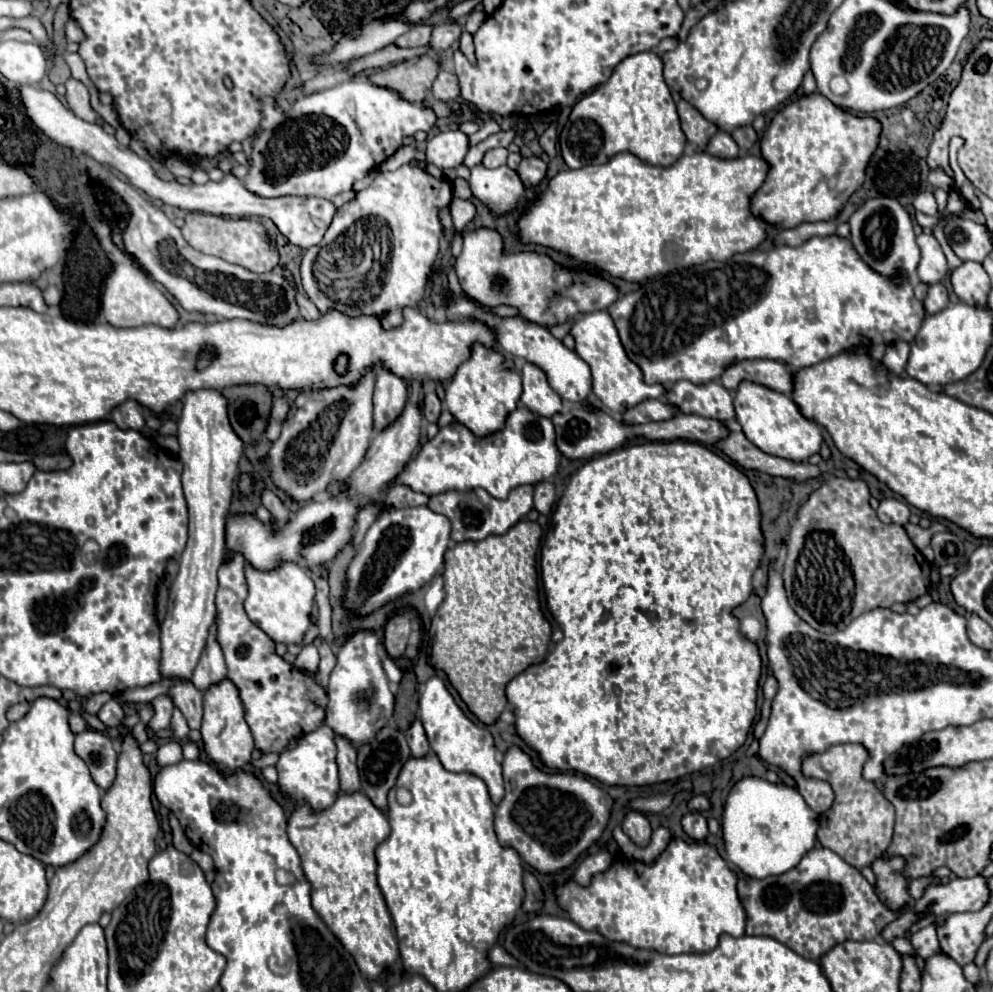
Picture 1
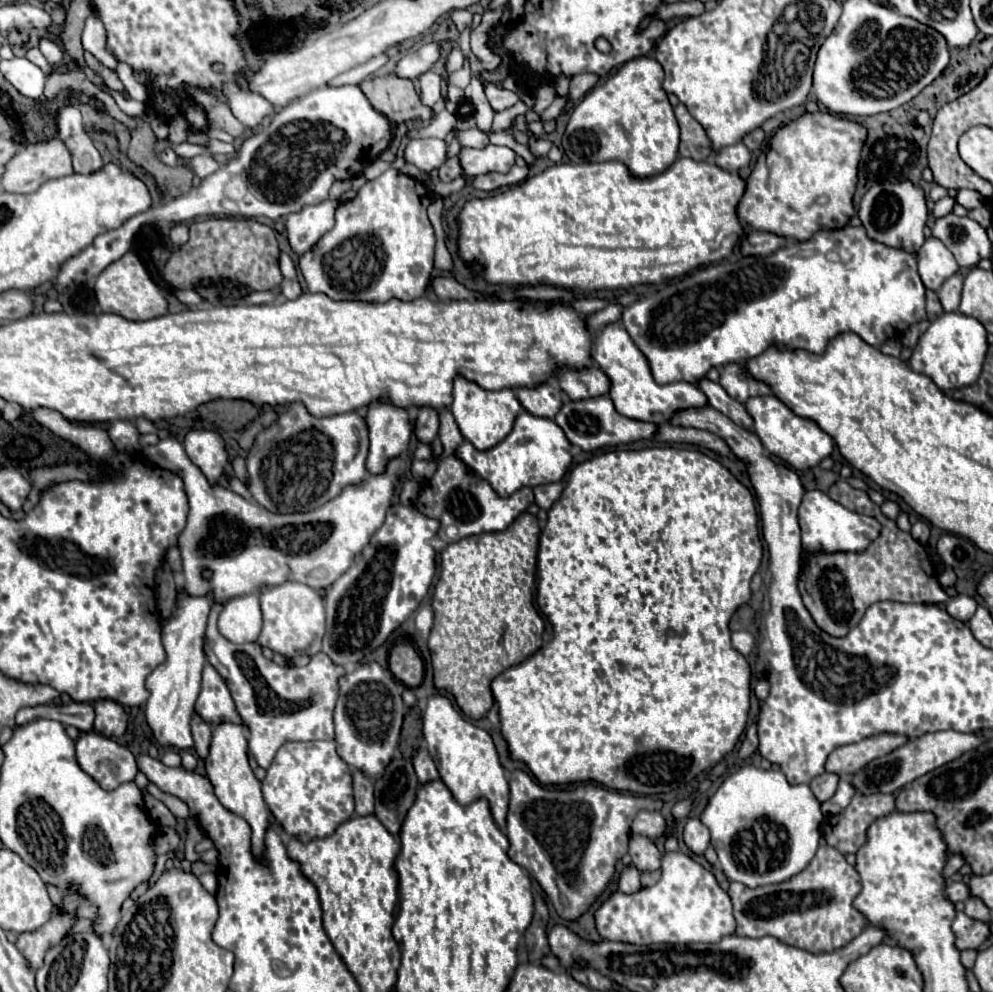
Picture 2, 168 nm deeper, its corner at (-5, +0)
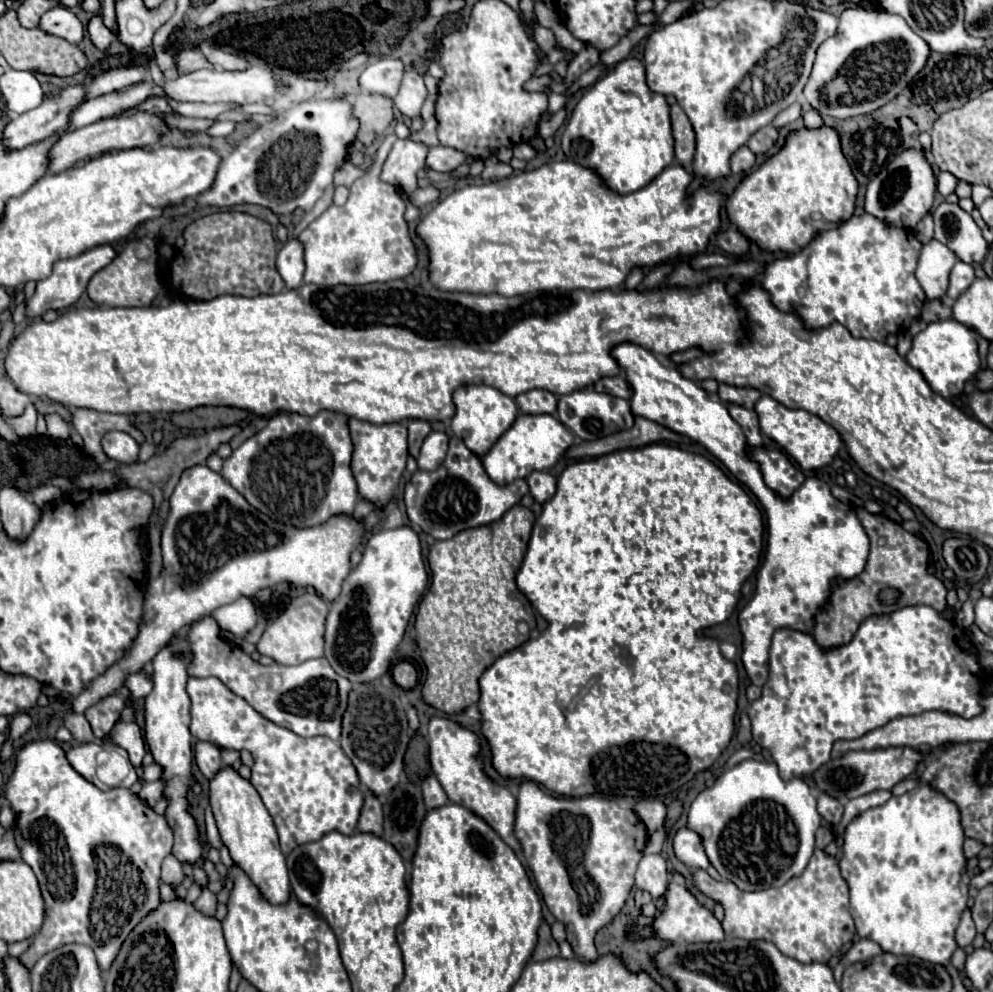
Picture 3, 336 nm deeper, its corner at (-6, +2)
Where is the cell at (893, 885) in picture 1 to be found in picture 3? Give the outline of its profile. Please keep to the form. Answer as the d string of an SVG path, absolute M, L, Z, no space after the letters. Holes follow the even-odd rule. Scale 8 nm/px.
M918 784L914 790L902 794L902 796L892 796L886 804L870 808L862 814L858 814L844 830L844 842L842 842L842 858L838 860L842 878L846 880L848 888L850 888L850 914L854 918L856 924L856 932L860 938L868 938L880 944L880 948L884 952L890 954L898 954L898 956L916 956L934 964L948 964L952 952L958 948L956 940L954 940L954 930L960 922L960 916L966 908L968 902L968 884L970 884L970 876L966 870L966 856L964 856L964 830L960 826L960 812L958 806L952 800L946 800L946 796L942 796L942 792L938 792L934 786L930 784Z

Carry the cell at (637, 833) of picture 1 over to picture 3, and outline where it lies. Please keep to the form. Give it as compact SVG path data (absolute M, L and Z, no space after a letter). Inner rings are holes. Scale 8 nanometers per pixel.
M646 854L636 870L636 886L650 892L652 900L660 900L668 886L666 862L660 854Z

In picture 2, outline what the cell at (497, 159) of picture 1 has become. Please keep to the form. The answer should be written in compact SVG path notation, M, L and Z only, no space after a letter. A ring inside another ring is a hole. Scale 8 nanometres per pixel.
M489 144L481 150L461 148L461 168L467 176L485 172L507 172L515 164L515 152L507 146Z

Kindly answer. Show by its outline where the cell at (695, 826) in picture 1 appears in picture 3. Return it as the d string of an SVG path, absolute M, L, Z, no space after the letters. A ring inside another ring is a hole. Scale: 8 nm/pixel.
M680 828L676 832L676 836L672 840L672 848L674 848L676 858L682 864L690 866L690 868L702 868L702 870L706 870L710 866L700 836L696 832L692 832L690 828Z

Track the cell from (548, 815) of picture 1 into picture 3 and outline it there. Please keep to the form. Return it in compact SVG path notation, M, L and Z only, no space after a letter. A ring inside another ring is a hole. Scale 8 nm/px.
M524 780L518 794L516 808L516 838L522 844L526 864L542 892L548 910L566 926L568 942L582 960L596 960L598 952L594 948L594 934L614 920L622 910L630 890L634 886L634 872L642 858L642 850L648 844L648 830L634 810L618 806L614 800L600 796L584 798L564 798L544 792L536 782Z

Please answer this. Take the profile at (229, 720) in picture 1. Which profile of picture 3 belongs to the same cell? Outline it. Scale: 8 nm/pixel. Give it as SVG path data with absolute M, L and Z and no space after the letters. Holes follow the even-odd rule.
M224 768L210 780L210 806L218 824L220 838L230 850L232 862L242 868L242 872L246 872L246 876L260 890L260 896L266 902L286 904L292 898L286 858L280 852L274 822L266 812L256 788L248 780L244 780L236 770Z

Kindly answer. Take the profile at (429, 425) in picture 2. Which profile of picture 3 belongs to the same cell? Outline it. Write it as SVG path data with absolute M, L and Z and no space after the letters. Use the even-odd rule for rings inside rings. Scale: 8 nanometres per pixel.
M410 420L408 422L408 452L410 452L410 456L418 458L420 446L428 434L430 434L428 422L424 422L424 420Z

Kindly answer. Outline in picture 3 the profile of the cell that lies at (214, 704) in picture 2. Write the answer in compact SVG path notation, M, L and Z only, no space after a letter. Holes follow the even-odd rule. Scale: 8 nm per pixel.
M190 678L186 684L186 692L192 700L190 734L194 740L206 740L226 750L248 750L252 754L254 766L250 768L252 770L250 782L258 790L266 810L270 812L276 824L280 850L284 854L290 854L298 844L320 840L328 832L340 832L348 836L356 830L356 822L364 804L364 794L360 788L356 768L354 764L350 764L350 758L342 752L338 742L326 736L302 738L288 728L276 726L274 722L266 720L260 712L250 708L246 700L242 700L232 690L228 690L218 678Z

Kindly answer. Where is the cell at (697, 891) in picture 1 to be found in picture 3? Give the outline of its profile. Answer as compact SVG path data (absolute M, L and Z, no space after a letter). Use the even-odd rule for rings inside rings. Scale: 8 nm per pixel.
M678 874L672 876L664 898L658 900L656 904L658 904L658 914L654 922L654 936L666 942L722 942L726 938L722 924L714 918L710 910L706 910L696 902L696 898L686 890L682 876Z

